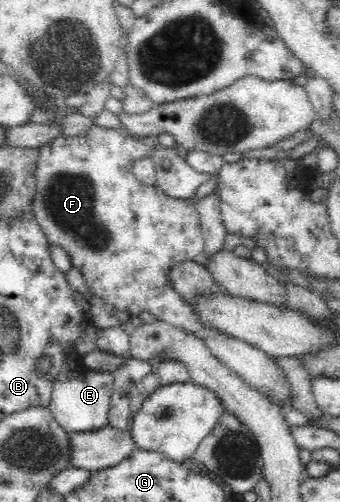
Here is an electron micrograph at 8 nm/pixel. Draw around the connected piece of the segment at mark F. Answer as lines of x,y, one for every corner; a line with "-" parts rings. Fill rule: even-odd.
93,124
82,136
58,136
41,146
40,158
34,172
34,219
44,231
49,244
59,244
68,252
72,267
82,273
90,293
94,296
112,304
118,310
124,310
131,317
147,311
156,319
176,326
179,330
194,333
250,389
258,391
281,408
291,408
293,393
285,371
276,363
276,359
239,338
204,327
189,303
174,291
174,287
170,287
170,270
180,262
200,258
204,250
204,238
194,197
186,200
172,198
155,184
146,186
138,182
133,173
134,162
148,157
158,146
158,142
157,136
136,137
120,127
105,129

